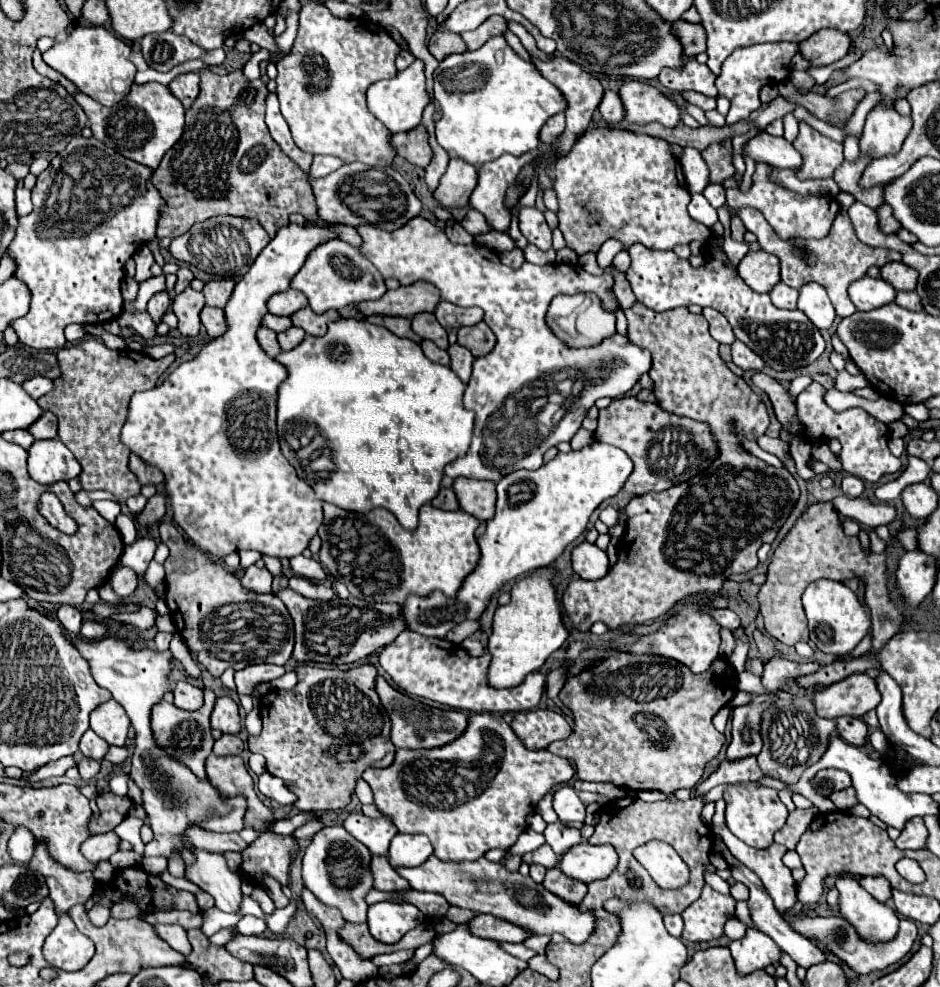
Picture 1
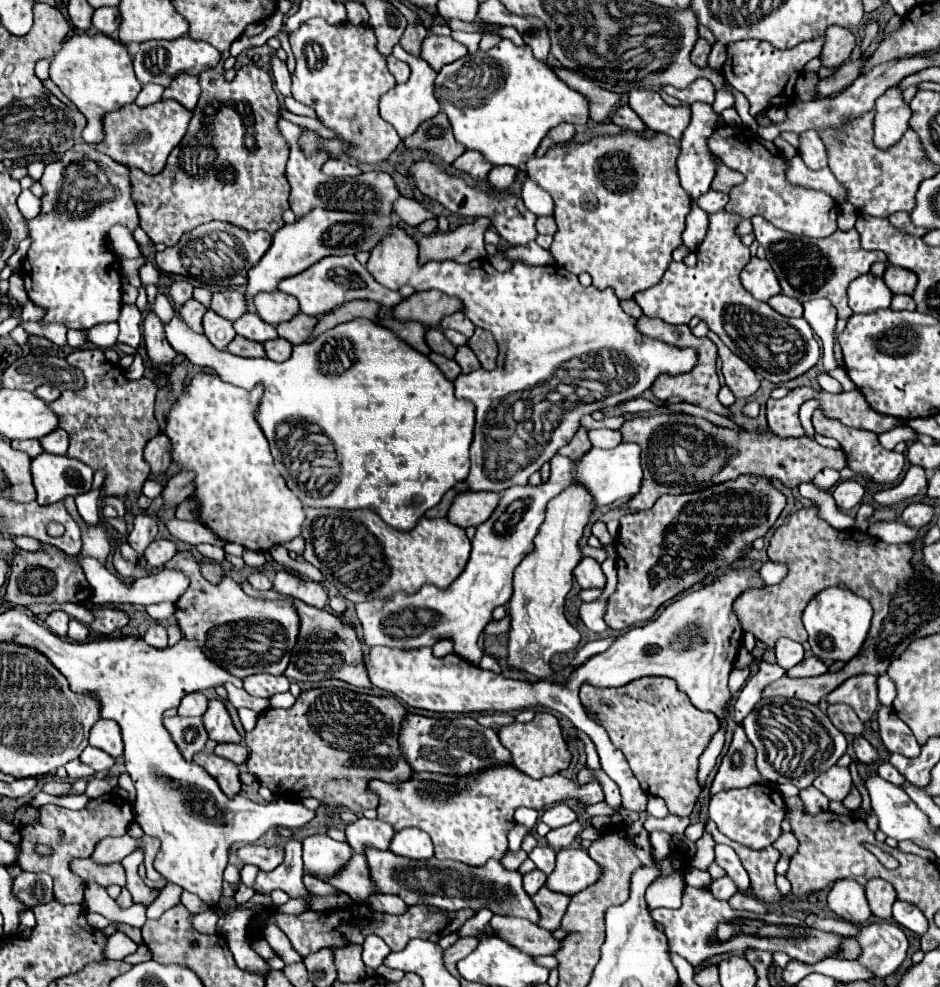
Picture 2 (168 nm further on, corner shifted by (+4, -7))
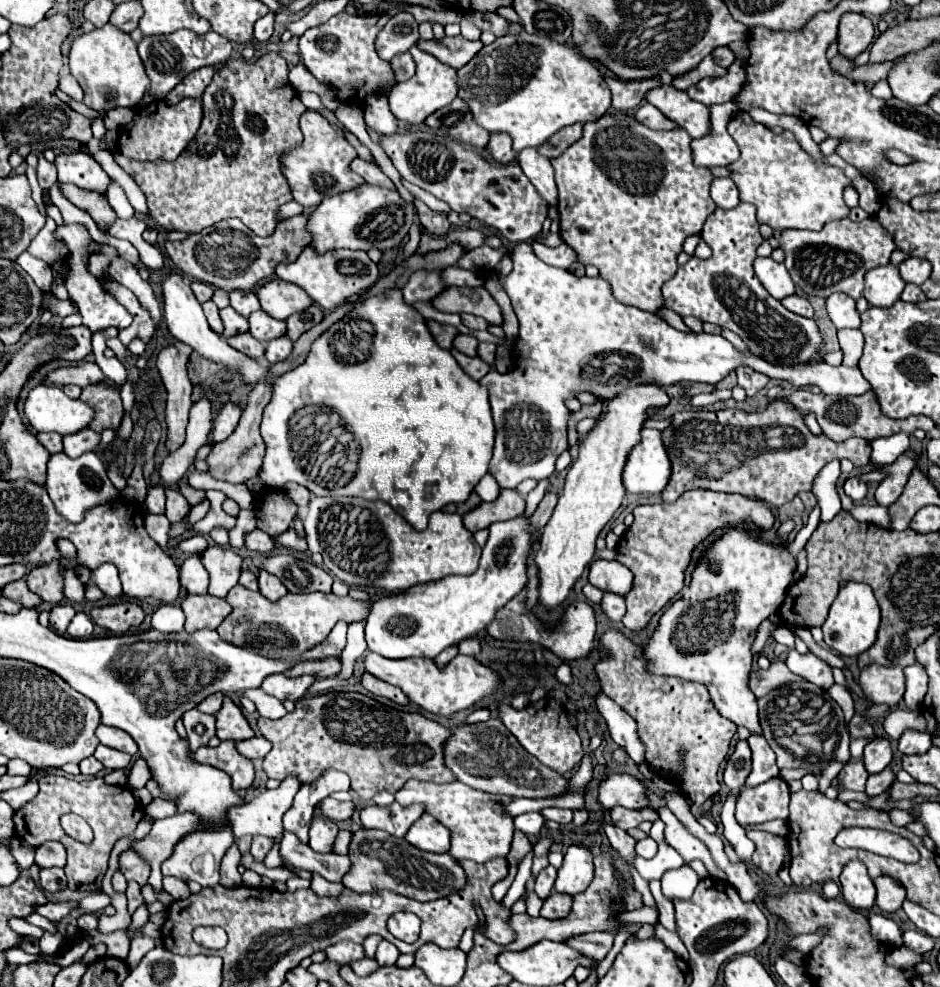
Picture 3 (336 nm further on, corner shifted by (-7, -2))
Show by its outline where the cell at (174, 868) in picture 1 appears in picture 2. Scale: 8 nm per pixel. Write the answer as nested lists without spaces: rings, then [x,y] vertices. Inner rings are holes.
[[[172,882],[167,883],[165,889],[159,893],[159,897],[147,907],[147,919],[159,919],[167,909],[179,905],[181,893],[183,893],[183,889],[179,889],[179,885]]]

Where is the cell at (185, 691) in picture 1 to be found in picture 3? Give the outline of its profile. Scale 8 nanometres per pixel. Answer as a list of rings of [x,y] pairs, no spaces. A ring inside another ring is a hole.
[[[216,692],[216,694],[208,696],[204,702],[200,702],[198,704],[198,710],[200,712],[206,712],[206,714],[216,714],[222,708],[222,700],[224,700],[224,694],[222,692]]]

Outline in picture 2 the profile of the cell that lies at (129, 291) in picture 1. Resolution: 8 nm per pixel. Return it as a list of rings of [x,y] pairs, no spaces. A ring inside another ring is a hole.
[[[123,305],[121,307],[121,317],[119,317],[119,327],[121,327],[121,333],[119,333],[119,339],[121,343],[127,343],[131,347],[139,347],[141,343],[141,311],[135,307],[135,305]]]

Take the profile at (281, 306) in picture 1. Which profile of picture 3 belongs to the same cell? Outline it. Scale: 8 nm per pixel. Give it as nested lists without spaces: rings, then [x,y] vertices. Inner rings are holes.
[[[278,278],[266,280],[256,292],[256,296],[262,310],[278,320],[286,320],[290,314],[302,312],[306,310],[306,306],[312,304],[310,296],[302,288]]]

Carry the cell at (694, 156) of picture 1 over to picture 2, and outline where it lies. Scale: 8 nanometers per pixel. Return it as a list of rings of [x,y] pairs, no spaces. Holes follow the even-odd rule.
[[[707,103],[691,105],[691,123],[685,129],[683,139],[681,139],[681,155],[677,157],[677,169],[679,169],[681,187],[689,193],[689,197],[693,201],[709,191],[709,185],[711,185],[713,175],[715,175],[715,165],[711,161],[711,151],[707,149],[705,141],[715,131],[715,121],[717,119],[719,119],[719,115],[711,109],[711,105],[707,105]]]

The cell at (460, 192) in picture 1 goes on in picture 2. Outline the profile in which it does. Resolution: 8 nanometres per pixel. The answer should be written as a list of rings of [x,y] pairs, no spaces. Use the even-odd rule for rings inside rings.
[[[465,151],[461,157],[457,157],[457,161],[453,163],[453,167],[459,169],[459,171],[469,173],[473,179],[483,181],[483,179],[487,179],[491,163],[487,163],[483,159],[483,155],[477,153],[477,151]]]

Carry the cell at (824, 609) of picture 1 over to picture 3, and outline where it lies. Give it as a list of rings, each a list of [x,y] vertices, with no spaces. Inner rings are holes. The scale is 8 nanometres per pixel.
[[[848,582],[844,588],[840,588],[838,598],[830,606],[830,614],[822,624],[824,642],[840,656],[858,656],[876,642],[878,626],[880,626],[880,608],[872,594],[872,588],[862,582]]]

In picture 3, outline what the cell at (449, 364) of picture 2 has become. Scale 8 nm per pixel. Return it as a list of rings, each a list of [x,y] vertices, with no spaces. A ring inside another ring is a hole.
[[[456,348],[452,350],[452,354],[454,354],[456,362],[464,368],[464,372],[466,372],[466,374],[470,374],[474,380],[482,380],[482,378],[492,370],[492,366],[490,366],[490,364],[486,364],[484,360],[480,360],[478,356],[476,356],[476,358],[470,358],[470,356],[462,354],[462,352],[458,352]]]

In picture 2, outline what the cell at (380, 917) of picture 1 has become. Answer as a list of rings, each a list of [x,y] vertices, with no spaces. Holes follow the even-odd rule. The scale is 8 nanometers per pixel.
[[[369,935],[363,941],[363,961],[367,967],[371,967],[373,971],[383,963],[383,959],[391,953],[391,949],[387,947],[387,943],[383,939],[379,939],[379,935]]]

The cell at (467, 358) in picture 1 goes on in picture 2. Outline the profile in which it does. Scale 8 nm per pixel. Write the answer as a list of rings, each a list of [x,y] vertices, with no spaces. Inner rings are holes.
[[[463,345],[463,347],[457,347],[455,361],[459,363],[459,367],[461,367],[461,373],[471,373],[471,371],[475,371],[475,369],[479,369],[479,367],[481,367],[479,359],[475,357],[475,353],[473,353],[473,351],[471,351],[467,345]]]

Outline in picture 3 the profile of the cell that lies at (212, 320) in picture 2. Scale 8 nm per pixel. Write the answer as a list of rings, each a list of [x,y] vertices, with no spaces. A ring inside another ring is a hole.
[[[226,306],[220,310],[220,316],[222,316],[222,322],[224,322],[224,338],[230,338],[230,336],[236,336],[240,332],[248,332],[248,318],[240,316],[232,306]]]

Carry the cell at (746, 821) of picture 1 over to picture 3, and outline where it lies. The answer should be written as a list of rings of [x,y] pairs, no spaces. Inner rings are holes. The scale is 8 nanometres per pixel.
[[[772,778],[756,788],[742,792],[736,802],[736,820],[740,824],[760,824],[788,818],[790,788],[782,778]]]

